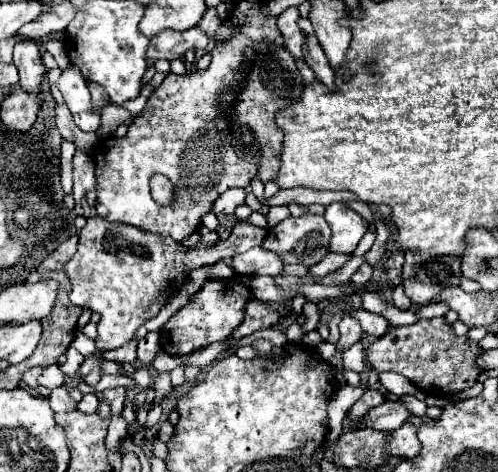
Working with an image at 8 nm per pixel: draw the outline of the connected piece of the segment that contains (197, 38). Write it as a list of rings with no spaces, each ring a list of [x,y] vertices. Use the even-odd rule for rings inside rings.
[[[192,27],[188,31],[174,31],[174,29],[166,29],[160,35],[152,37],[150,47],[148,47],[148,65],[152,67],[156,59],[178,59],[182,57],[186,51],[194,49],[198,53],[202,53],[208,45],[208,37],[198,29]]]

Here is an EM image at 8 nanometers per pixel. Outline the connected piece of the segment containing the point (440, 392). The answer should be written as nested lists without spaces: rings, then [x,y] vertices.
[[[420,319],[412,325],[390,327],[368,347],[368,361],[376,371],[394,371],[412,381],[428,397],[450,397],[472,387],[482,373],[476,359],[482,355],[478,343],[458,337],[440,319]]]

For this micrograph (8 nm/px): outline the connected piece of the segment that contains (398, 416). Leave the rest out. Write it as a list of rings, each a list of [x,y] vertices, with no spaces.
[[[386,401],[374,409],[368,411],[368,415],[364,417],[364,423],[374,427],[374,429],[384,429],[384,431],[394,431],[398,427],[404,425],[404,421],[408,421],[410,411],[404,403],[400,401]]]

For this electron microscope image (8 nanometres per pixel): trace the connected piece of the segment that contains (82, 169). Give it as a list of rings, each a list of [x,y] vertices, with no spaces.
[[[76,151],[72,163],[74,163],[74,201],[76,201],[74,211],[78,215],[90,217],[92,215],[92,209],[86,205],[86,193],[96,189],[94,161],[90,161],[88,155]]]

